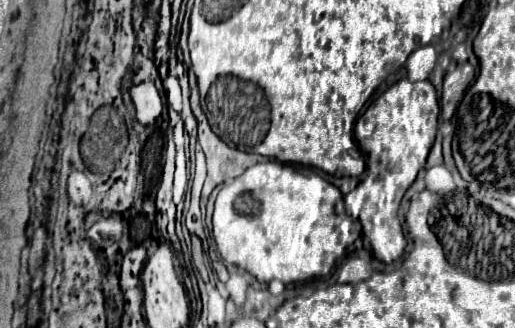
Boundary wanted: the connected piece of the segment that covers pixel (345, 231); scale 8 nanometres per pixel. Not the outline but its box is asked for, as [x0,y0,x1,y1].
[212,161,362,283]

